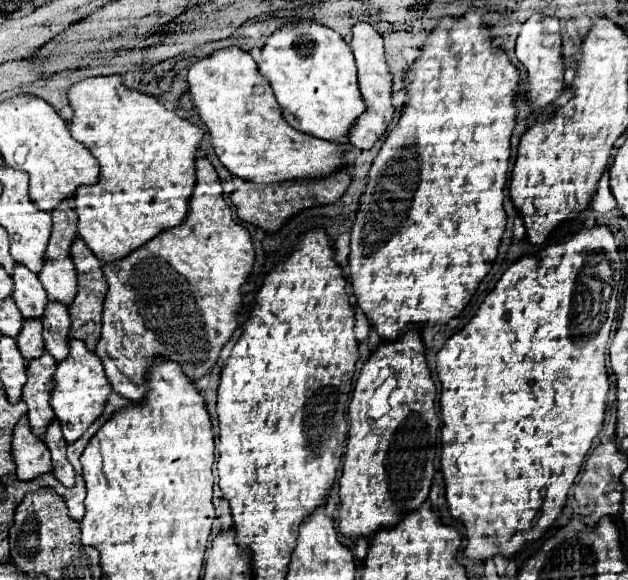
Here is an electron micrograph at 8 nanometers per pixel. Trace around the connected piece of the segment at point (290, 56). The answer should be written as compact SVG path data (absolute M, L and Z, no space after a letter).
M306 18L290 20L282 28L278 28L272 36L266 38L266 44L260 50L258 70L270 82L274 96L280 104L282 116L294 130L330 142L342 142L342 144L348 142L346 136L354 118L358 118L358 114L362 114L362 110L366 108L356 82L356 62L352 50L338 32L316 20Z

